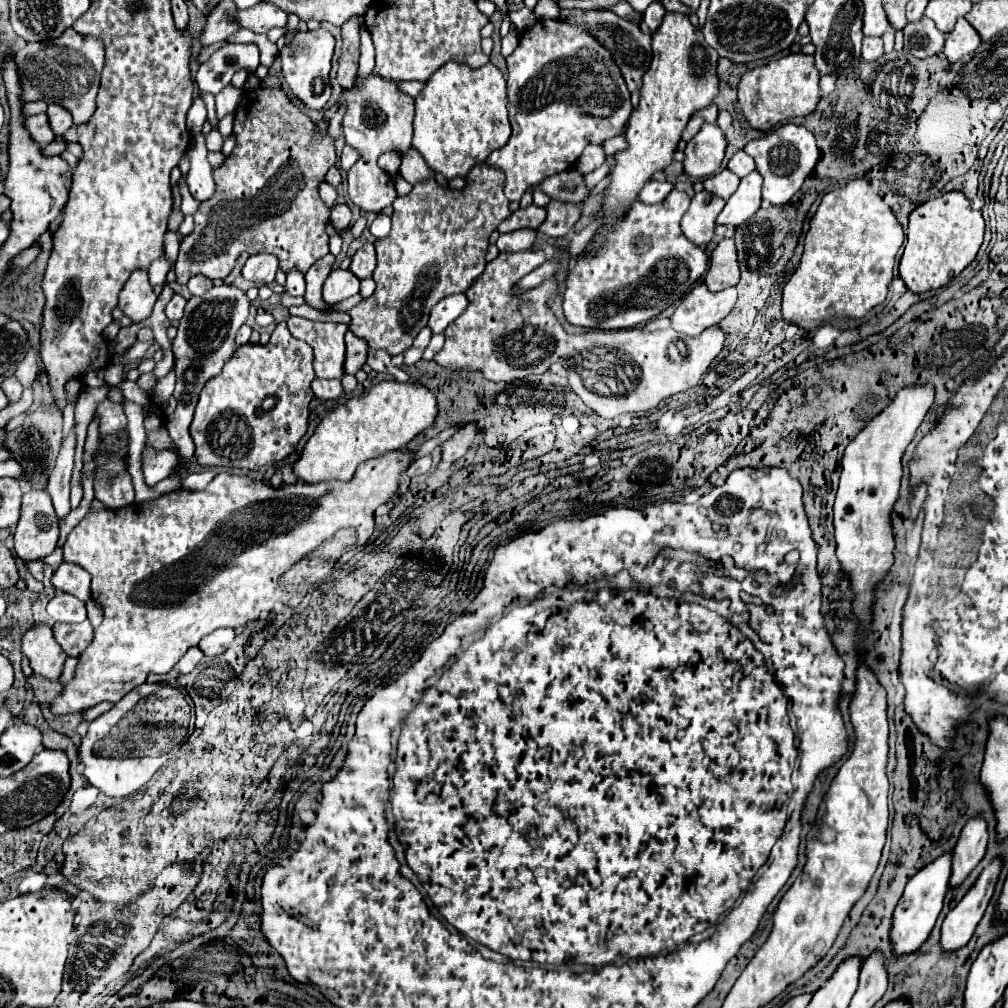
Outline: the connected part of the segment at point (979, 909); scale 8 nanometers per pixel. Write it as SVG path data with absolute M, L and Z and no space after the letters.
M994 860L990 866L986 866L986 870L980 874L980 878L970 888L970 892L958 902L954 910L948 912L948 916L942 922L942 930L940 930L942 952L956 952L970 942L992 898L1000 868L1002 868L1000 860Z

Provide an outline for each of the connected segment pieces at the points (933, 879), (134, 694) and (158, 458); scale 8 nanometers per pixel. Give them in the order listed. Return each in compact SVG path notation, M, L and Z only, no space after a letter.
M948 852L948 856L940 856L940 860L934 860L932 864L928 864L926 868L922 868L914 878L910 878L910 882L906 884L906 890L894 910L892 916L892 926L890 926L890 942L892 942L892 950L894 954L900 958L904 954L912 954L916 952L926 938L930 936L936 918L942 910L942 900L948 892L948 872L952 866L952 852Z
M132 690L132 692L128 692L124 696L124 700L120 700L108 712L104 712L96 720L92 720L88 724L88 732L82 738L80 748L78 748L80 762L84 764L84 778L88 780L88 784L92 784L94 788L98 788L106 796L114 796L114 798L130 796L132 792L136 792L138 788L142 788L154 776L154 772L160 772L174 758L174 754L180 754L180 748L182 746L179 746L179 749L176 746L170 753L158 756L158 758L124 758L124 760L120 760L120 758L98 758L94 754L92 746L96 744L96 740L100 740L100 736L106 736L110 732L110 726L116 724L116 720L120 720L120 716L124 716L124 712L128 712L128 708L134 708L136 706L136 700L140 700L140 694L138 694L138 690Z
M144 446L142 452L142 472L144 472L144 480L148 486L156 486L160 480L168 478L170 472L178 466L178 456L174 450L150 450L148 446Z

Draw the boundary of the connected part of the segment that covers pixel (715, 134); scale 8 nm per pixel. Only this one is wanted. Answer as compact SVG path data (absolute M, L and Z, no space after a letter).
M702 124L700 132L686 144L684 172L690 178L704 178L714 174L724 158L726 138L718 124Z

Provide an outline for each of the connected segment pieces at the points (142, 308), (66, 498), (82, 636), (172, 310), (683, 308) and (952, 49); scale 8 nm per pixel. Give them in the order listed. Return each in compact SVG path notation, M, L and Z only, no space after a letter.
M134 270L120 292L118 308L132 318L132 322L140 322L152 314L156 302L156 294L148 282L146 270Z
M72 430L70 436L62 444L60 456L58 456L56 466L48 480L48 494L52 496L58 518L62 518L70 512L70 474L72 474L72 466L74 466L74 446L76 446L74 438L76 436Z
M88 620L80 622L80 624L64 624L64 622L56 622L52 626L54 630L54 638L58 644L62 644L62 650L68 656L78 656L84 648L88 648L88 644L92 642L92 624Z
M174 294L172 300L166 304L166 310L164 312L166 312L166 316L168 316L168 320L172 324L176 324L180 320L180 316L184 312L184 306L186 306L186 300L180 294Z
M696 284L676 306L670 316L672 328L686 336L698 336L706 328L718 324L730 314L736 302L736 288L726 288L720 292L710 292L706 284Z
M958 18L956 26L952 32L946 34L946 42L944 42L944 54L950 62L956 62L958 58L974 52L980 46L980 36L978 32L964 20Z

